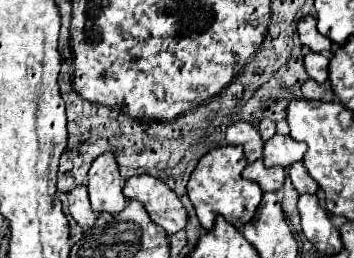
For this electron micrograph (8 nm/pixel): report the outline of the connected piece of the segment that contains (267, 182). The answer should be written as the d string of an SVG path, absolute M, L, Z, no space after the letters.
M257 159L255 163L247 165L247 169L243 171L243 177L259 183L261 191L267 193L267 191L277 191L283 187L285 169L283 167L265 167L263 159Z

